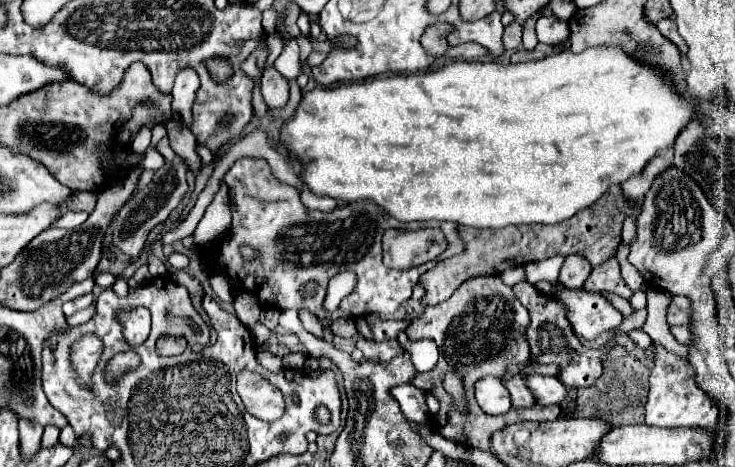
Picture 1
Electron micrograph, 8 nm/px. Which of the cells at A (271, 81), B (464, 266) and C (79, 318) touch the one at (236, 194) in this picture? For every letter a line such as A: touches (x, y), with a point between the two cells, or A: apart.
A: apart
B: touches (447, 257)
C: apart

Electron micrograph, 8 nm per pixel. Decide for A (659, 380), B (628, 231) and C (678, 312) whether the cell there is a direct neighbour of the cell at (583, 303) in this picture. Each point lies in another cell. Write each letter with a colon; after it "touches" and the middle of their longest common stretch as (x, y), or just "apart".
A: apart
B: apart
C: apart

